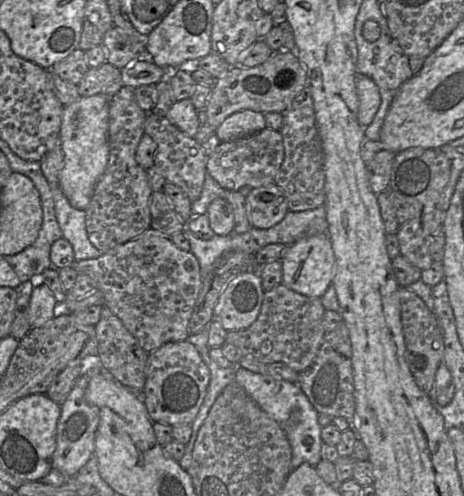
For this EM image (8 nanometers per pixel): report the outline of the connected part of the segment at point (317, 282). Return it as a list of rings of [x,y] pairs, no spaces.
[[[328,233],[306,237],[286,246],[281,258],[282,284],[305,296],[322,297],[332,283],[335,271],[335,257]]]

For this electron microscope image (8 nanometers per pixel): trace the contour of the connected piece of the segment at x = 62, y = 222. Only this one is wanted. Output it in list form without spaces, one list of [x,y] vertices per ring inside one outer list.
[[[49,185],[52,193],[52,197],[55,204],[55,214],[59,227],[62,231],[63,238],[68,240],[73,248],[74,257],[76,261],[95,259],[100,257],[103,253],[92,245],[88,238],[88,233],[86,231],[86,211],[79,210],[72,207],[62,192],[59,185]]]

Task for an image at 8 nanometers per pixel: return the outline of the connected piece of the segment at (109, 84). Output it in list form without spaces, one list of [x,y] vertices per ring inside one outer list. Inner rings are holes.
[[[105,61],[98,67],[90,67],[78,84],[80,96],[96,94],[114,96],[123,87],[121,69]]]

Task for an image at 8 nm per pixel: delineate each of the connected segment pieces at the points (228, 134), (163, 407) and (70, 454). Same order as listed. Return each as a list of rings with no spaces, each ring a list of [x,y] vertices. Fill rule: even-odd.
[[[246,109],[228,116],[216,128],[215,134],[224,142],[256,133],[265,127],[264,113]]]
[[[186,340],[170,342],[149,353],[141,398],[153,422],[171,426],[191,424],[204,401],[209,382],[209,368],[197,348]]]
[[[85,374],[80,375],[65,402],[60,406],[61,414],[56,427],[56,449],[53,454],[53,468],[67,477],[74,477],[94,455],[96,430],[99,424],[99,409],[90,405],[84,396],[89,378]]]

